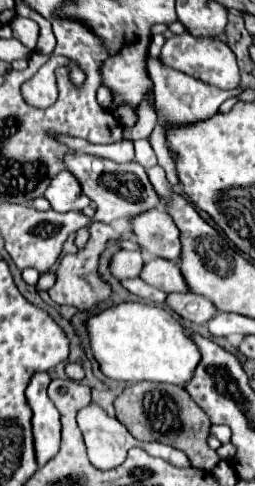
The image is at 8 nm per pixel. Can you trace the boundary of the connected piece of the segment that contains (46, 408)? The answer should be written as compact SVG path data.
M40 372L34 374L26 388L26 400L32 408L32 432L38 466L44 466L60 450L60 414L48 398L50 381L46 372Z

